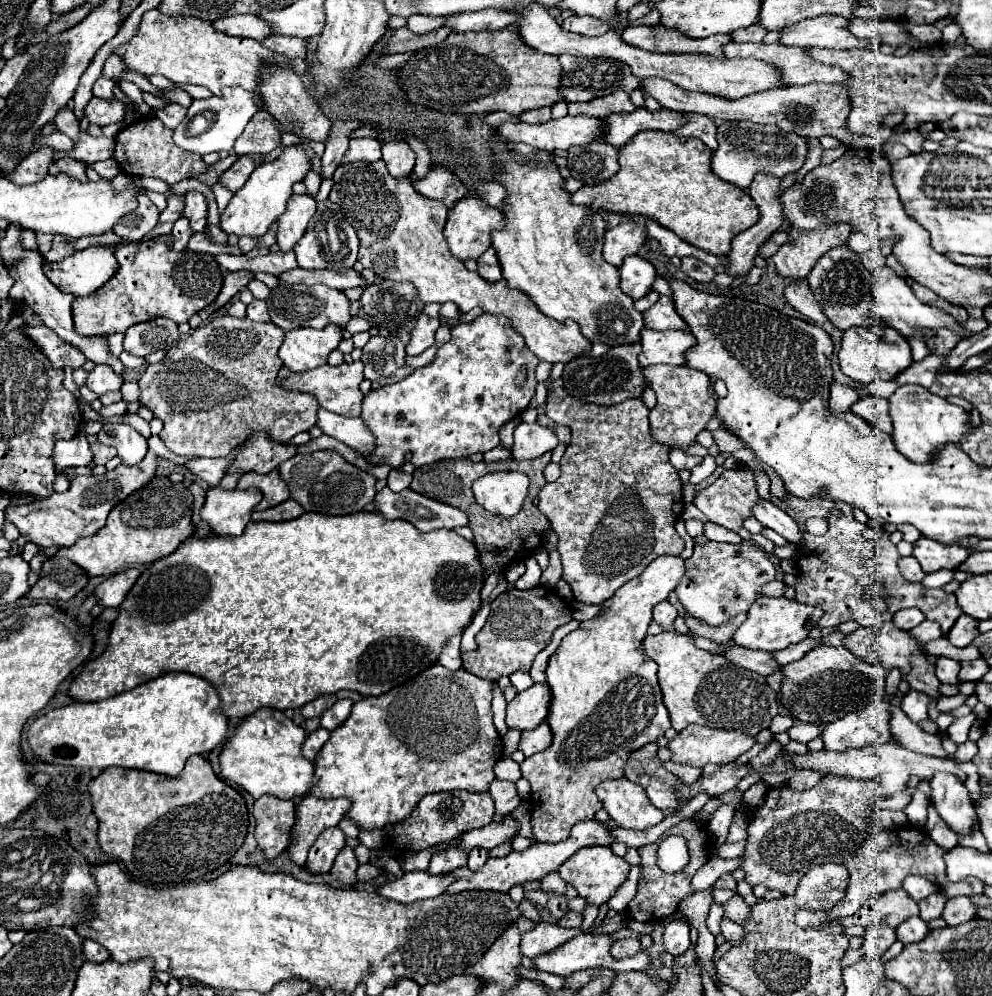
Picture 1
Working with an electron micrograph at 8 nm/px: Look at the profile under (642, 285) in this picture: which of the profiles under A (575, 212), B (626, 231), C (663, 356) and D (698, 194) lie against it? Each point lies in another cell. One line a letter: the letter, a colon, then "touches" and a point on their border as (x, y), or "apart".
A: touches (620, 286)
B: touches (625, 257)
C: apart
D: apart

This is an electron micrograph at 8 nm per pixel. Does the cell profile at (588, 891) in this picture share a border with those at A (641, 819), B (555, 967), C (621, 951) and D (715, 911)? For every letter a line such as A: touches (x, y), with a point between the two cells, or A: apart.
A: apart
B: apart
C: apart
D: apart

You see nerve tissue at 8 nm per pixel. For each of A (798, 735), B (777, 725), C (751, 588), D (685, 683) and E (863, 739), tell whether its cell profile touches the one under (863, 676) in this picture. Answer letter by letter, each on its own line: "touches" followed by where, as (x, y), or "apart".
A: touches (809, 723)
B: touches (790, 715)
C: apart
D: touches (778, 703)
E: touches (853, 711)

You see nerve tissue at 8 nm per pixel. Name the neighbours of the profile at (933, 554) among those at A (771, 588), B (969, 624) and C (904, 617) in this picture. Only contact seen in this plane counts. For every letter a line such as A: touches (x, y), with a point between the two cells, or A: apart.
A: apart
B: apart
C: apart

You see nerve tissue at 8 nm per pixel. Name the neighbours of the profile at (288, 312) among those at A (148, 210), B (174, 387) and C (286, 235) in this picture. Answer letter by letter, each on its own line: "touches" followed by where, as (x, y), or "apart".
A: apart
B: touches (277, 325)
C: apart

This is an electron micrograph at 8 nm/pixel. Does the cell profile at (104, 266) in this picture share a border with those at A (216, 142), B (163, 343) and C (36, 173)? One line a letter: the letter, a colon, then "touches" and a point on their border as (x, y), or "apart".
A: apart
B: apart
C: apart

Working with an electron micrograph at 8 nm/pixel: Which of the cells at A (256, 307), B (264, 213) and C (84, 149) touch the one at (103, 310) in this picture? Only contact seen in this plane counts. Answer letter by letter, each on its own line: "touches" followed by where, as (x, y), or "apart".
A: apart
B: apart
C: apart

